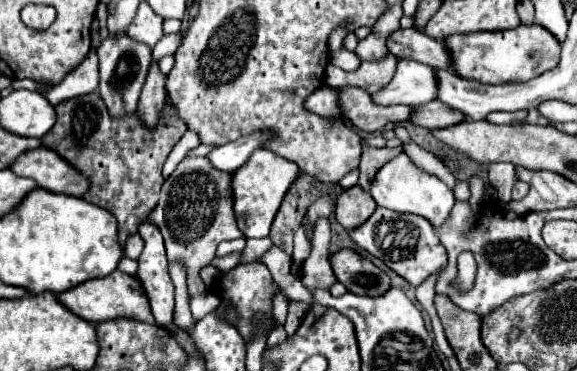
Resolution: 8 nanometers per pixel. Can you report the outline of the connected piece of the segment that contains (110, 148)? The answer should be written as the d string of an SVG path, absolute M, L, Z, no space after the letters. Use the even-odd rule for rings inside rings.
M92 92L58 104L56 124L40 140L42 146L58 152L70 166L88 178L90 186L82 198L114 214L118 220L118 238L124 246L158 204L160 186L164 182L162 166L184 132L186 124L178 118L172 104L164 106L158 126L150 132L138 122L136 114L112 120L100 96ZM96 144L100 144L100 148L96 148Z

